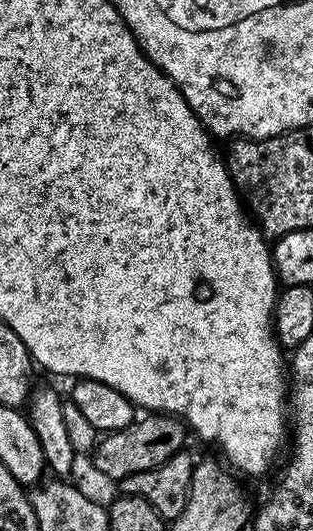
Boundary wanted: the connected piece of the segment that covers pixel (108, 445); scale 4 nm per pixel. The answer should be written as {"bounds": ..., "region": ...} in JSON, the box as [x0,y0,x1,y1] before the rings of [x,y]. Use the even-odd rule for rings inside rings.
{"bounds":[91,412,187,483],"region":[[[150,412],[148,415],[138,416],[129,426],[121,430],[106,432],[98,440],[91,456],[100,471],[120,483],[127,475],[151,471],[167,463],[171,455],[182,452],[186,448],[185,433],[187,437],[187,426],[181,418],[173,416],[172,413]]]}

